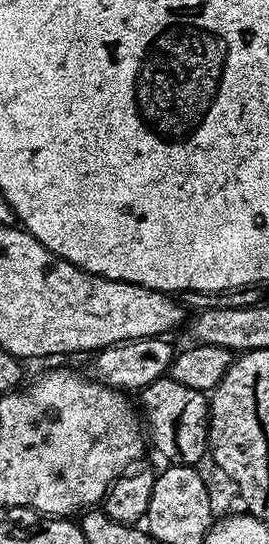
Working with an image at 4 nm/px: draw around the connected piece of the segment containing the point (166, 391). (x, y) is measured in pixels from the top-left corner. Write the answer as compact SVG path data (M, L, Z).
M163 377L142 388L140 398L149 442L150 439L154 442L155 449L167 459L167 464L194 467L208 455L210 405L207 392L188 389L188 385L180 385L180 381Z

